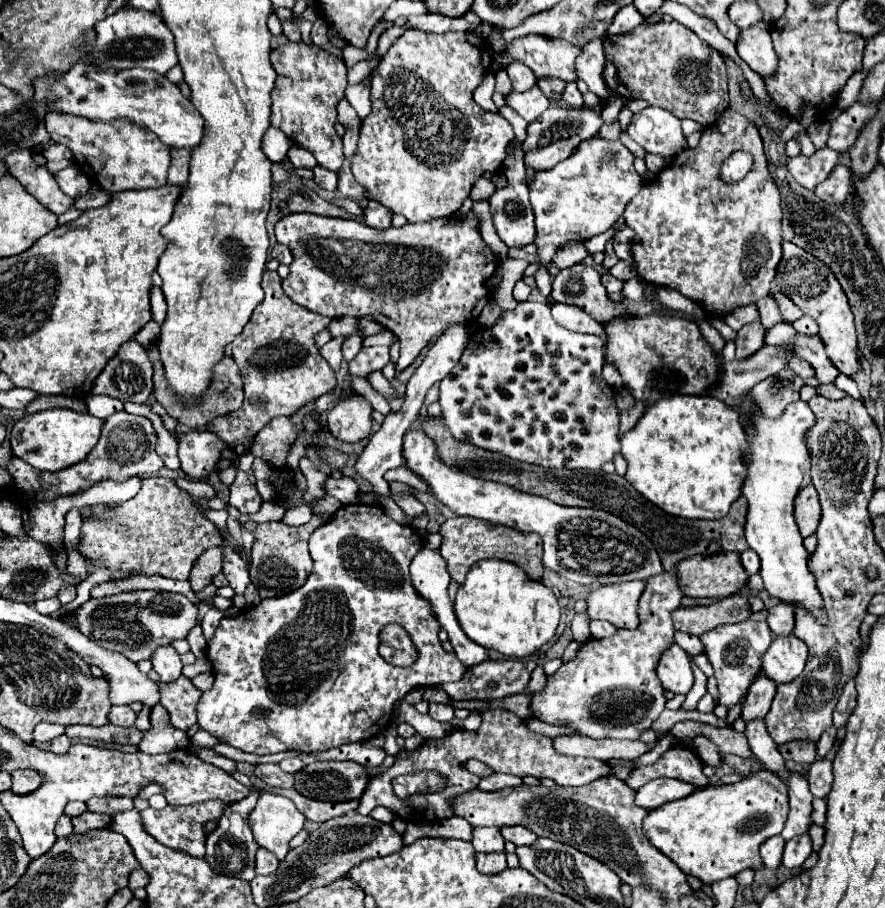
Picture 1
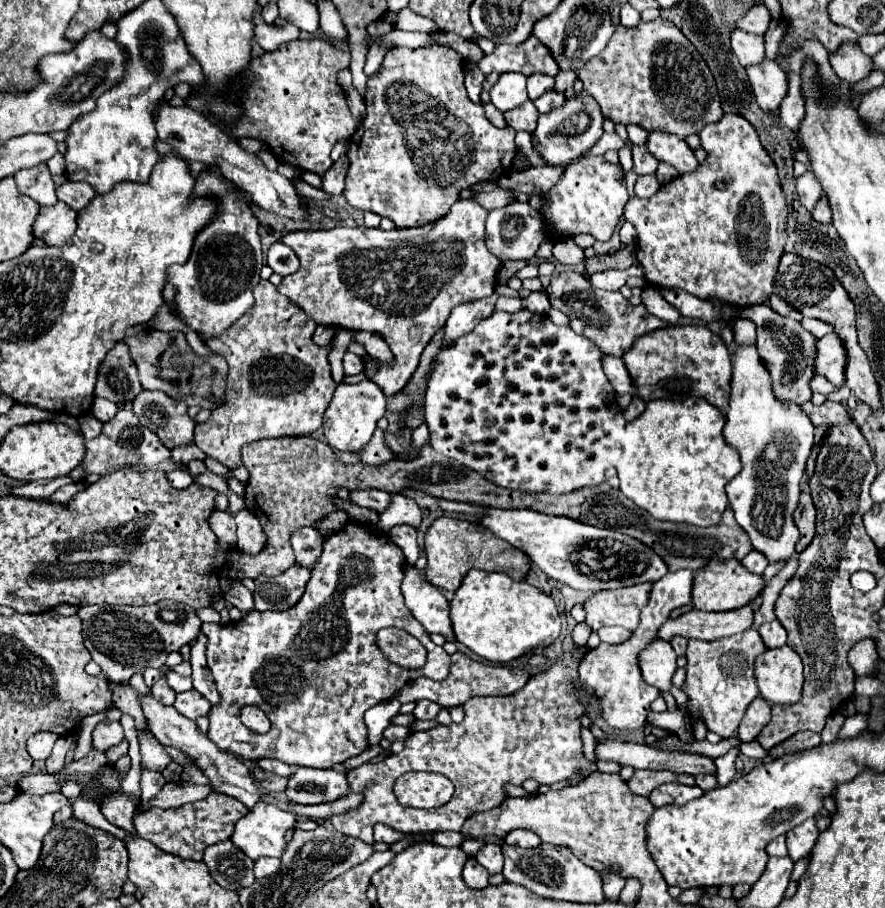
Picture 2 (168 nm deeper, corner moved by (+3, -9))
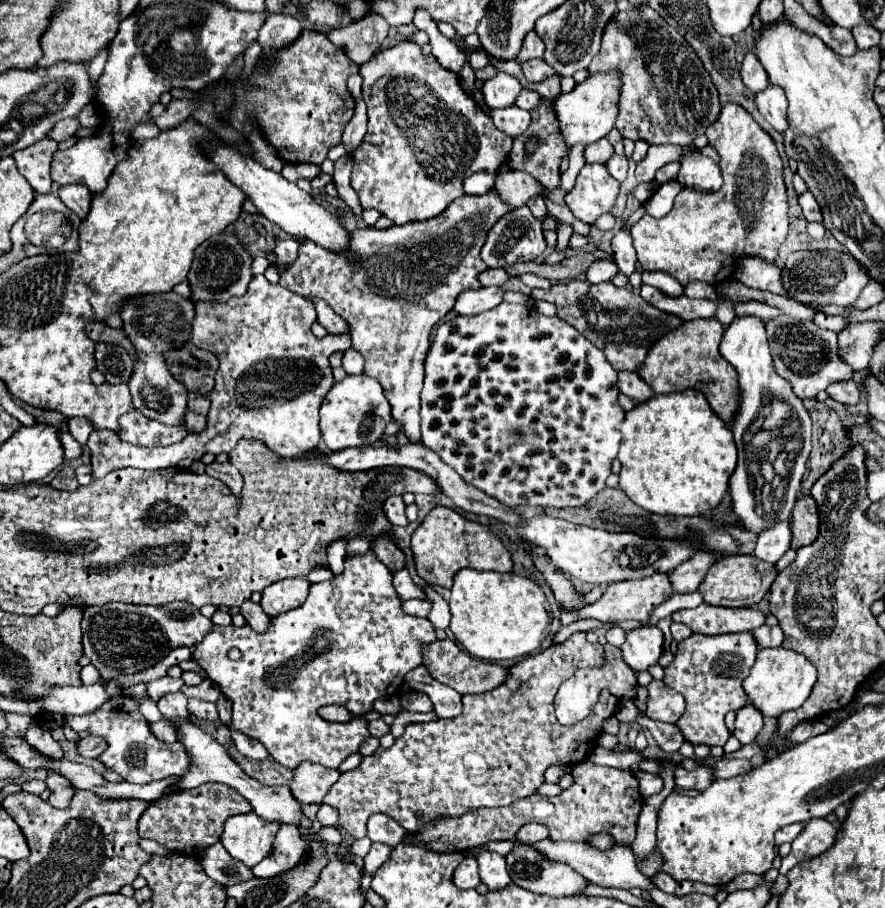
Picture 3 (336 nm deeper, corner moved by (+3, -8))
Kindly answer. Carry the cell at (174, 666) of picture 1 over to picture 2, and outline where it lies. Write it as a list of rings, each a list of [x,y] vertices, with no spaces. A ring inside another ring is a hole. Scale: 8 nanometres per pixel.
[[[165,674],[155,682],[155,686],[151,688],[151,692],[163,704],[173,704],[175,702],[175,692],[173,692],[173,688],[169,688],[169,684],[165,680]]]

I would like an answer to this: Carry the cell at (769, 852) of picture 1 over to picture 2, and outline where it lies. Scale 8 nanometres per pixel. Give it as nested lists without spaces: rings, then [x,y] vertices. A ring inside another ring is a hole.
[[[777,836],[777,838],[767,846],[767,854],[769,854],[769,856],[785,856],[785,854],[787,854],[785,836]]]

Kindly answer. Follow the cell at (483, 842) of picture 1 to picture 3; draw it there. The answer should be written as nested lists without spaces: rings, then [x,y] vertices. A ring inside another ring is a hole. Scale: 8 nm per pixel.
[[[483,851],[477,857],[479,863],[479,877],[481,883],[485,883],[489,887],[489,891],[499,891],[505,889],[511,883],[511,877],[507,873],[505,867],[505,857],[493,851]]]

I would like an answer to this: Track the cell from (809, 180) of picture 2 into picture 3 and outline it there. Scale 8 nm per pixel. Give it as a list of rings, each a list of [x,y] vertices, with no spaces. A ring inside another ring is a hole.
[[[809,191],[803,193],[803,195],[799,195],[799,205],[801,205],[803,215],[805,215],[807,221],[821,221],[821,219],[823,219],[819,205],[817,205],[815,197],[813,197]]]

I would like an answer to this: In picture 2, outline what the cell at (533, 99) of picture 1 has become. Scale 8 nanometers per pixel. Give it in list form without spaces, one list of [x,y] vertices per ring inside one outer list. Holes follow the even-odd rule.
[[[531,100],[521,104],[519,108],[513,108],[513,110],[505,112],[505,120],[513,130],[533,132],[533,128],[537,126],[537,118],[539,118],[539,112],[537,112],[537,108]]]

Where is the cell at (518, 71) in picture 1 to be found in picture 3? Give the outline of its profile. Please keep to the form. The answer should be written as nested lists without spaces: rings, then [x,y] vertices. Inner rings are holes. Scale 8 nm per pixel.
[[[499,71],[495,77],[491,77],[491,79],[487,79],[483,83],[481,93],[485,97],[485,103],[491,109],[495,109],[495,107],[509,107],[509,105],[513,105],[515,97],[521,93],[521,89],[523,87],[521,87],[521,83],[515,77]]]

